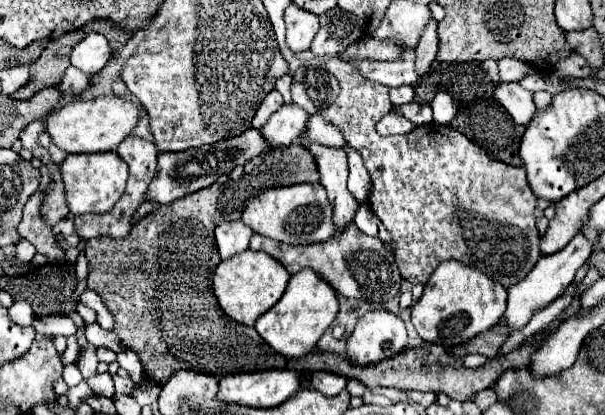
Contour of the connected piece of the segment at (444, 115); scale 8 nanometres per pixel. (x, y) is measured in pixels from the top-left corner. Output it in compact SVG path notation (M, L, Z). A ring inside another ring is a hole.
M437 92L433 102L431 102L431 106L433 106L433 120L437 124L449 124L457 114L455 100L447 92Z

